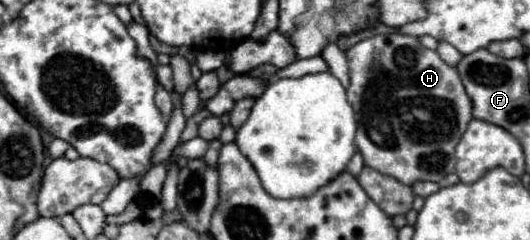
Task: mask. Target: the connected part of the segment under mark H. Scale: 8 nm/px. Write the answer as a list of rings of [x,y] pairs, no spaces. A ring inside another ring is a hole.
[[[393,33],[393,35],[375,35],[371,39],[365,39],[357,45],[353,45],[351,49],[347,49],[347,61],[349,61],[349,77],[351,77],[351,85],[347,87],[347,101],[351,103],[351,107],[355,109],[355,113],[359,115],[359,129],[357,129],[357,135],[355,135],[355,143],[357,143],[357,149],[365,161],[367,167],[387,175],[387,177],[393,177],[397,181],[401,181],[403,185],[413,185],[417,181],[441,181],[447,173],[453,173],[455,171],[455,145],[459,143],[461,135],[465,133],[469,121],[473,119],[471,115],[471,101],[465,93],[465,87],[461,85],[461,79],[459,79],[459,73],[455,67],[447,65],[439,55],[437,51],[431,51],[431,49],[425,49],[417,37],[409,37],[409,35],[399,35],[399,33]],[[373,115],[383,115],[387,117],[387,121],[383,121],[381,125],[373,127]]]

